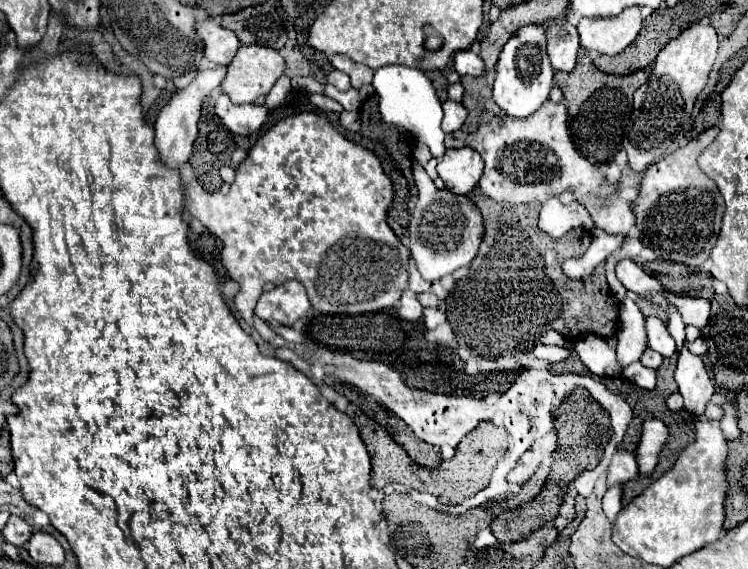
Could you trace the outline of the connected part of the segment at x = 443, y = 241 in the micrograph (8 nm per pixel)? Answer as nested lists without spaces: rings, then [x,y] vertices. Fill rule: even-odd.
[[[416,161],[412,163],[412,171],[418,187],[418,203],[410,219],[410,253],[420,275],[428,281],[434,281],[454,273],[476,257],[478,245],[484,237],[484,223],[480,209],[466,195],[454,195],[448,189],[436,189],[434,181]]]

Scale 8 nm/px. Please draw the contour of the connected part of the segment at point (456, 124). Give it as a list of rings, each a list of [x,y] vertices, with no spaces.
[[[444,101],[442,107],[444,107],[442,131],[444,131],[444,133],[454,133],[454,131],[458,131],[458,129],[464,125],[466,117],[468,117],[466,107],[464,107],[462,103],[456,103],[456,101]]]

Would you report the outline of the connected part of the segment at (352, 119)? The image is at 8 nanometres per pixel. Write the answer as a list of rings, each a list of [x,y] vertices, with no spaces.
[[[343,111],[340,116],[340,124],[345,129],[358,132],[360,130],[358,116],[358,113],[355,111]]]

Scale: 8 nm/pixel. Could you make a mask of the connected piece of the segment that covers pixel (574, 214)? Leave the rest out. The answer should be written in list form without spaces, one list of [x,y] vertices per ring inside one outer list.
[[[552,197],[550,201],[546,201],[540,209],[540,221],[538,227],[548,233],[550,237],[558,239],[566,233],[570,233],[572,229],[592,229],[594,221],[590,217],[590,213],[584,207],[566,207],[558,201],[558,197]]]

